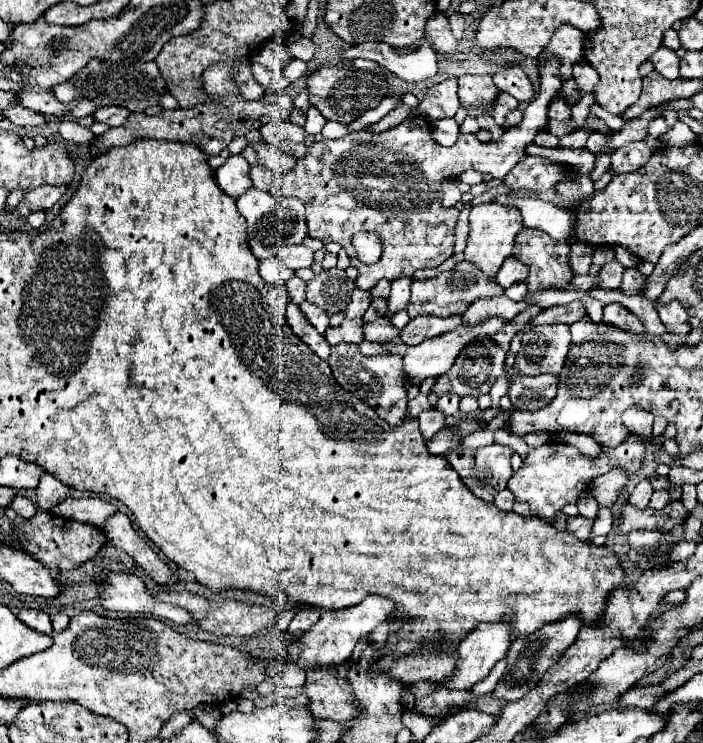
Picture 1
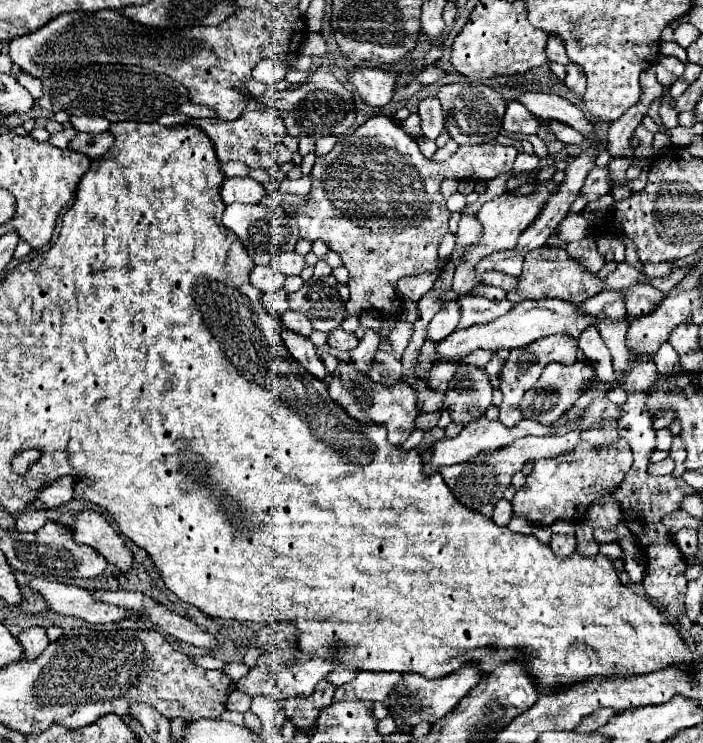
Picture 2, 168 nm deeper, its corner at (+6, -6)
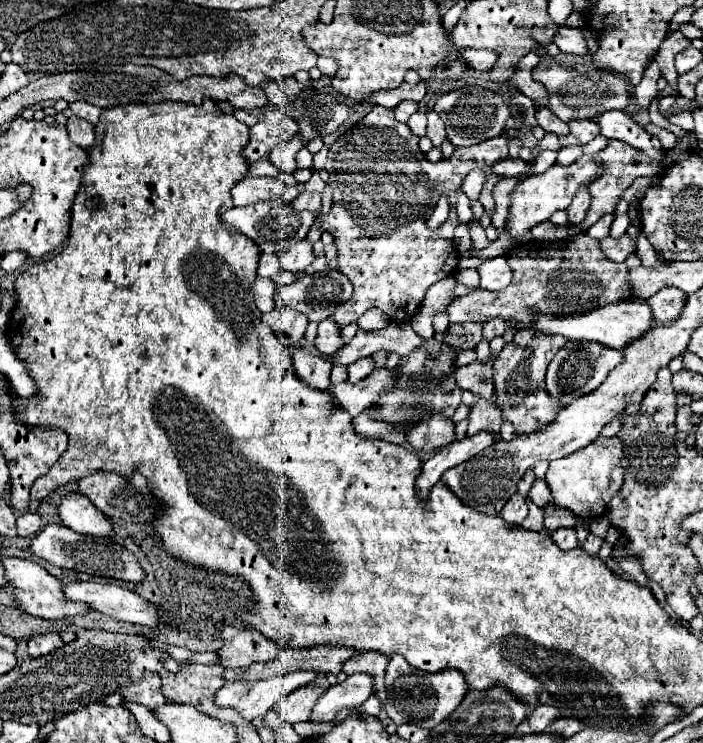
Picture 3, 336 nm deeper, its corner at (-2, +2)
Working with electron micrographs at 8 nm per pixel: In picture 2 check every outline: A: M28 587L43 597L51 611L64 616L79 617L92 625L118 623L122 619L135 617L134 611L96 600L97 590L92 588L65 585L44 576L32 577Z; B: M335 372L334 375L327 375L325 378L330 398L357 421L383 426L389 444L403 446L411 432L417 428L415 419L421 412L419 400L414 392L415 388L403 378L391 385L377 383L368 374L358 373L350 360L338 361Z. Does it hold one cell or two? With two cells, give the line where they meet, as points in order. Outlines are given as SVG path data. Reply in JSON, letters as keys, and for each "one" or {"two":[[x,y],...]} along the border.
{"A":"one","B":"one"}

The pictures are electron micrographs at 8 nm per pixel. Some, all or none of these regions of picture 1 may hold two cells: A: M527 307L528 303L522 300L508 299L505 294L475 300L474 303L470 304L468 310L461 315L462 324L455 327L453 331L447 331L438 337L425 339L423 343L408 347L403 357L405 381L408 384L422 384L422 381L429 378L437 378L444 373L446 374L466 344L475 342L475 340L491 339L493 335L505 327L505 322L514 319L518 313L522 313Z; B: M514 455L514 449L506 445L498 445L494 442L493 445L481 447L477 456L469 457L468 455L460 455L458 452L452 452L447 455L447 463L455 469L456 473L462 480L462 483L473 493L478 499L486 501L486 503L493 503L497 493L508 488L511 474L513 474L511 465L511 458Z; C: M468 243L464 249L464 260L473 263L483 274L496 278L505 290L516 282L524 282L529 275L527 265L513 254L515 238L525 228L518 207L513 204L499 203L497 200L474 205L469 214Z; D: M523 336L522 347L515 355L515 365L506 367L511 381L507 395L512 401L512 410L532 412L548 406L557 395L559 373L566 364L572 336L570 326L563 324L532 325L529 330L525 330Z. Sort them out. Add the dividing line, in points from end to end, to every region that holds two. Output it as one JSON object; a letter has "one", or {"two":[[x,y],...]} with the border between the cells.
{"A":{"two":[[505,321],[498,316],[494,316],[476,325],[462,324]]},"B":"one","C":{"two":[[513,255],[508,256],[503,261],[494,275],[495,277]]},"D":{"two":[[514,365],[518,372],[525,375],[552,372],[558,376]]}}

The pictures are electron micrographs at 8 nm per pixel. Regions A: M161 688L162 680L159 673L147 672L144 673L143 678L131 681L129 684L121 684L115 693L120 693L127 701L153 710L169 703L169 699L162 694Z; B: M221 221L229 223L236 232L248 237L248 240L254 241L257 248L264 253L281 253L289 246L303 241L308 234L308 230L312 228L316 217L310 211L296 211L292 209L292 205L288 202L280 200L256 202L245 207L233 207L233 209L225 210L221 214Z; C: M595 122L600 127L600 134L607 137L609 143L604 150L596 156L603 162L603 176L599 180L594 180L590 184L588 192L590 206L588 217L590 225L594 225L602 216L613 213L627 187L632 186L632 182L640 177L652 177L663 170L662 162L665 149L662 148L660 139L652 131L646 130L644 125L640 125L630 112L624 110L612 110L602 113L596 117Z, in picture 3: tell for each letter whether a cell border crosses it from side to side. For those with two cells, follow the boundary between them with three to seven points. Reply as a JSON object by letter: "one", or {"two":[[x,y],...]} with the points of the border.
{"A":"one","B":"one","C":{"two":[[609,140],[622,140],[638,148],[651,161],[659,163]]}}

